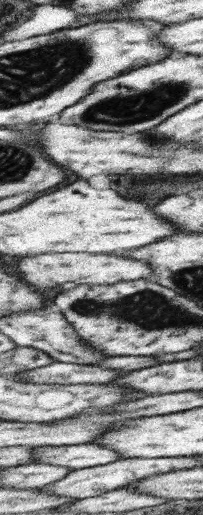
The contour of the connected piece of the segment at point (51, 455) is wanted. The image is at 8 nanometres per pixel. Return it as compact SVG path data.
M86 443L86 445L42 446L34 449L34 461L72 468L73 470L106 465L124 459L116 449L104 445Z

